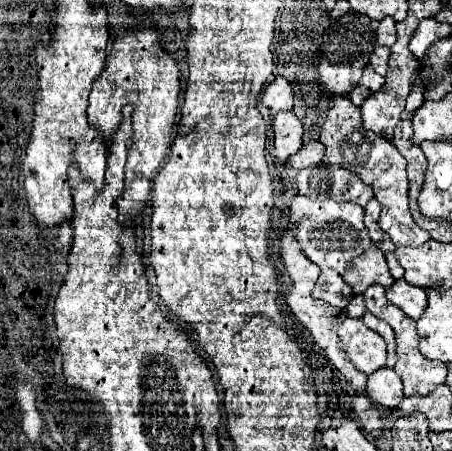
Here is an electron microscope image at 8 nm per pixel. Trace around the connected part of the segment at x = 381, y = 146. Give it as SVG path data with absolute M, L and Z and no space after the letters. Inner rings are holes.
M347 97L332 98L325 125L321 127L319 141L327 147L323 159L325 163L337 163L345 167L353 171L363 183L373 187L377 201L381 203L379 227L393 239L397 247L423 245L431 239L431 235L425 229L421 229L409 213L409 201L407 201L409 183L407 183L403 155L397 151L397 147L391 141L385 141L383 137L377 137L377 133L369 133L363 127L359 107L355 107Z

